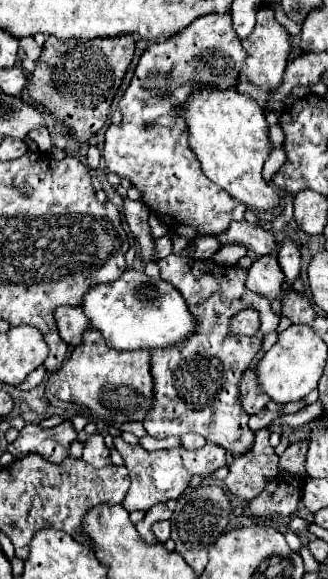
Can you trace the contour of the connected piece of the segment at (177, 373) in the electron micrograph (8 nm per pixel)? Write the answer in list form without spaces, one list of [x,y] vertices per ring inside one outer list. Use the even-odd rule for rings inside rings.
[[[168,255],[158,261],[160,275],[168,283],[174,283],[178,291],[182,291],[182,297],[190,303],[190,311],[198,319],[198,331],[182,343],[182,347],[166,347],[166,351],[152,351],[152,375],[154,375],[154,407],[150,415],[144,421],[144,427],[148,435],[156,439],[164,439],[170,435],[184,435],[184,433],[198,433],[206,437],[212,443],[218,443],[226,451],[232,453],[246,453],[250,451],[254,443],[254,433],[248,427],[250,415],[242,407],[240,399],[240,379],[244,369],[250,365],[250,361],[256,357],[256,353],[262,349],[262,342],[255,336],[230,335],[228,333],[228,321],[234,313],[242,309],[258,309],[260,311],[260,330],[266,335],[275,331],[280,323],[281,316],[276,315],[270,309],[270,301],[266,297],[260,297],[246,289],[246,271],[238,267],[222,267],[214,263],[212,259],[192,259],[184,255]]]

